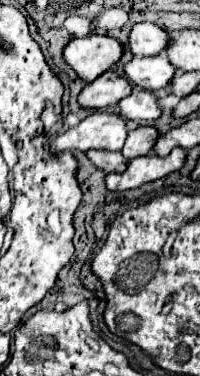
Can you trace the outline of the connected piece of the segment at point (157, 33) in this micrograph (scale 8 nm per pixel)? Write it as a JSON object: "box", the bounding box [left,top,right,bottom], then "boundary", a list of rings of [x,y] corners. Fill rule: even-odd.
{"box":[127,22,171,56],"boundary":[[[141,22],[131,28],[127,46],[135,56],[157,56],[165,44],[169,44],[169,40],[171,36],[163,28],[151,22]]]}

